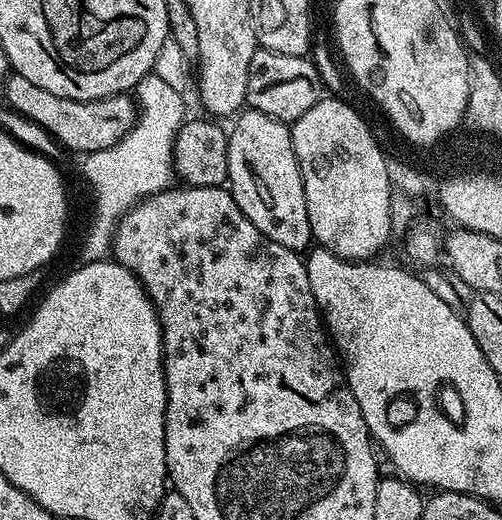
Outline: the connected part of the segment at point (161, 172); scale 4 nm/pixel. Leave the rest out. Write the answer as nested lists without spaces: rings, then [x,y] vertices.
[[[155,74],[144,77],[136,89],[139,113],[134,128],[116,146],[91,152],[85,157],[86,176],[94,187],[98,209],[94,212],[90,233],[82,244],[83,261],[107,259],[112,252],[114,232],[123,216],[146,197],[155,196],[157,192],[164,192],[171,187],[176,176],[174,140],[188,116],[182,99],[183,93],[172,90],[162,78]]]

